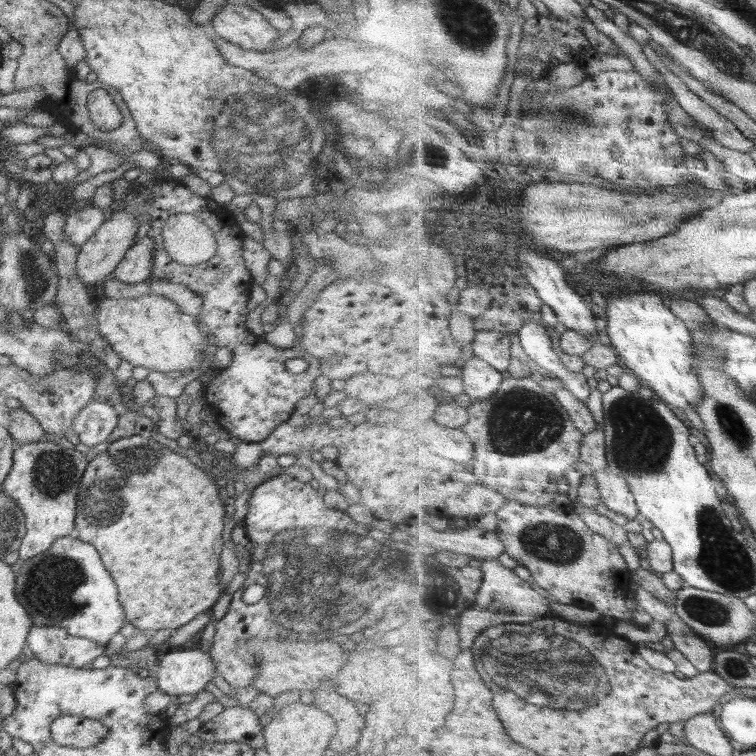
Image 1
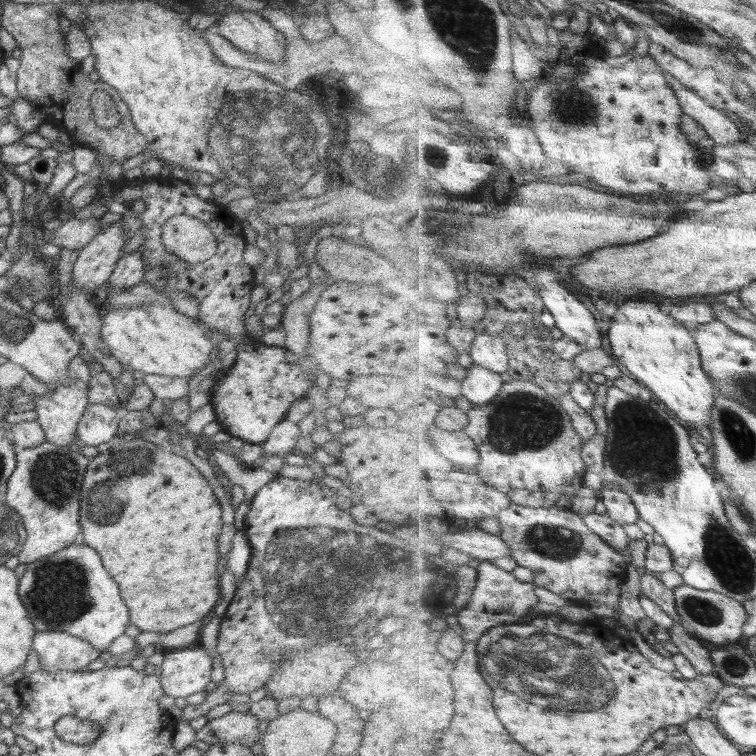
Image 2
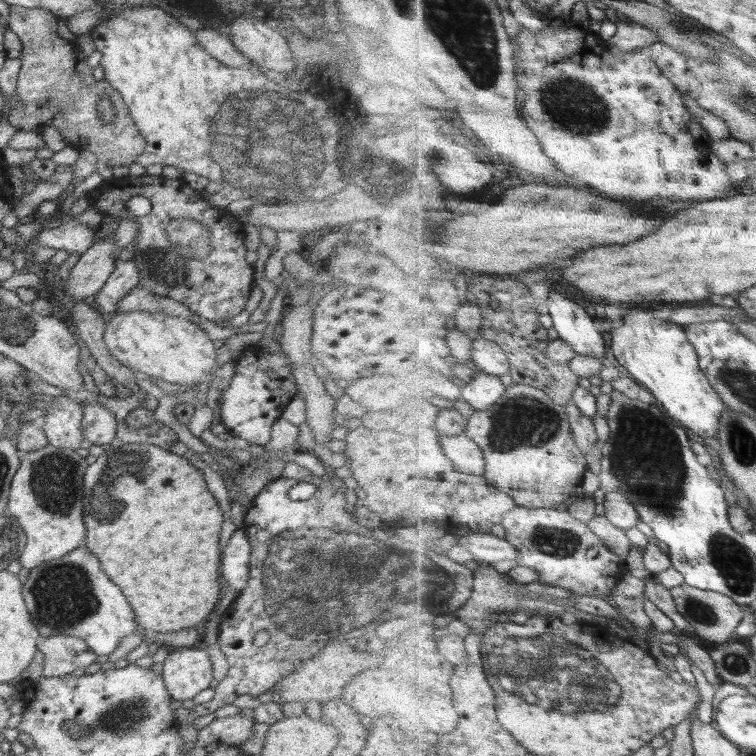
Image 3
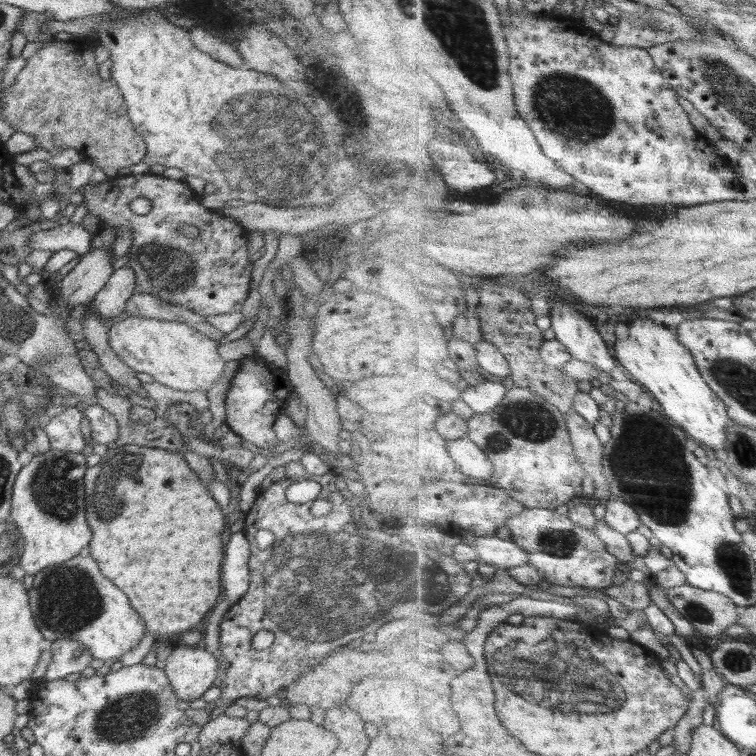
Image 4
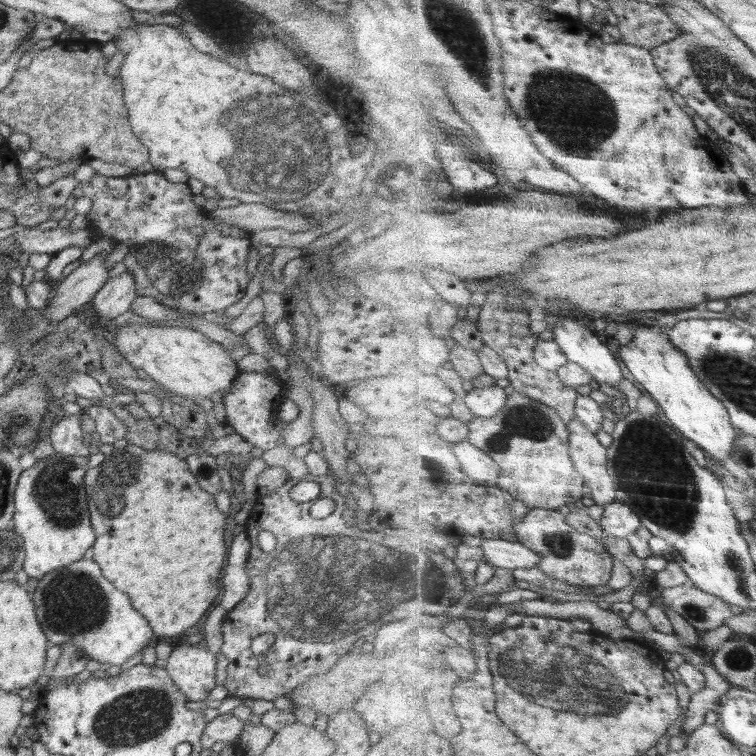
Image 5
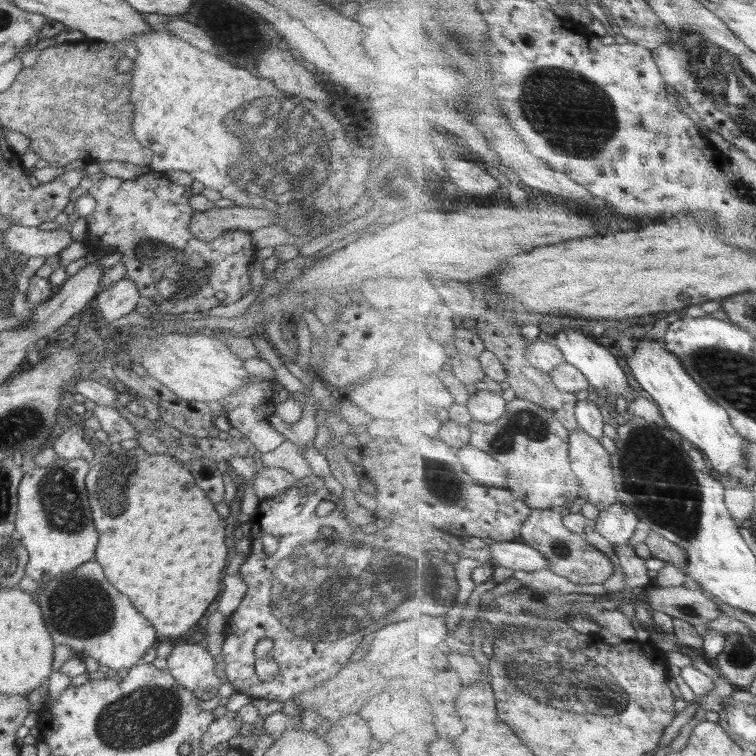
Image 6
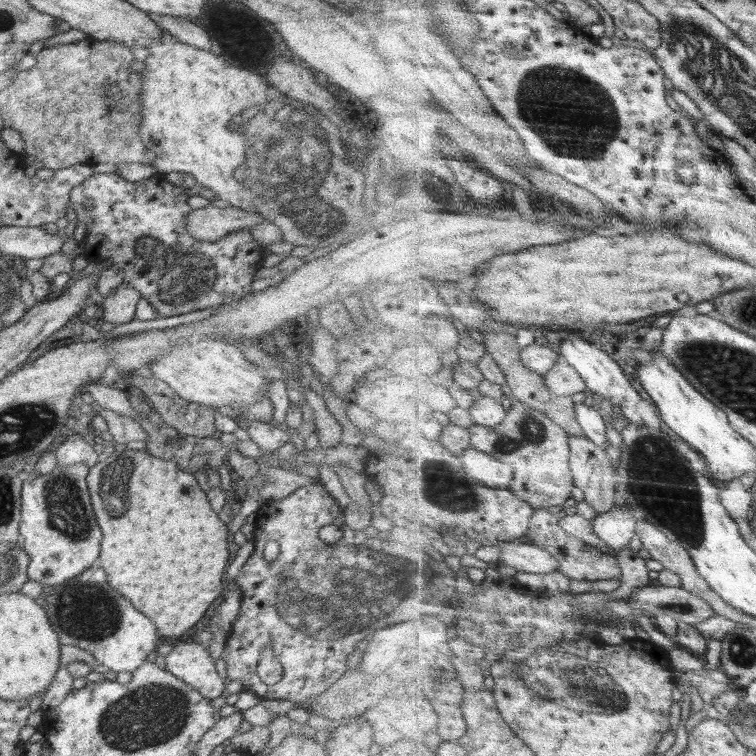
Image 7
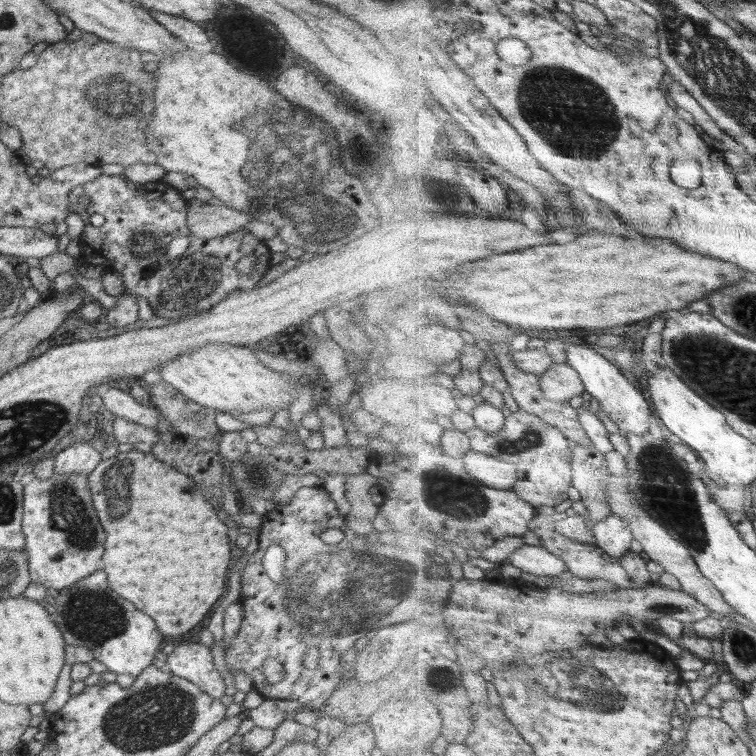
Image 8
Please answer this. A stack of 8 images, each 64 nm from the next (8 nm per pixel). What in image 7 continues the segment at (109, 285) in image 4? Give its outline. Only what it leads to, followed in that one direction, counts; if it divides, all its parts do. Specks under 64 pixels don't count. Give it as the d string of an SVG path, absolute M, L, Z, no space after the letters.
M122 283L113 293L105 297L103 304L102 321L124 324L134 318L138 299L141 294L130 285Z

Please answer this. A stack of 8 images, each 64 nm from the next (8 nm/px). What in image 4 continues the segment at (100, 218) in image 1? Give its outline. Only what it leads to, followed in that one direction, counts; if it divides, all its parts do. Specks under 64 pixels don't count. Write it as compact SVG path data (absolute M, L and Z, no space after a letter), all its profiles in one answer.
M68 223L56 228L43 230L37 228L30 235L29 246L33 250L73 250L78 255L90 250L93 234L86 231L82 224Z

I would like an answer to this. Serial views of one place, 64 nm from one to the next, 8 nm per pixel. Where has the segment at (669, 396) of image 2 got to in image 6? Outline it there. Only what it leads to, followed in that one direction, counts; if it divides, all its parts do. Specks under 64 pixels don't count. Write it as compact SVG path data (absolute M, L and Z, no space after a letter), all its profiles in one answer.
M644 336L640 339L635 353L627 358L627 362L639 384L659 404L669 426L681 432L686 440L703 452L709 467L726 475L734 466L751 468L745 453L748 439L732 424L728 409L696 382L693 374L684 368L678 357L667 349L665 342Z

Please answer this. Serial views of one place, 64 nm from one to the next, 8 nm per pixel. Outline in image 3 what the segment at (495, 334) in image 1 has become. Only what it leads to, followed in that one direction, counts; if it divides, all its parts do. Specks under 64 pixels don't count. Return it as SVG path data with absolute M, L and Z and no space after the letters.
M482 337L474 341L473 347L474 363L479 369L498 376L510 374L508 354L499 342Z

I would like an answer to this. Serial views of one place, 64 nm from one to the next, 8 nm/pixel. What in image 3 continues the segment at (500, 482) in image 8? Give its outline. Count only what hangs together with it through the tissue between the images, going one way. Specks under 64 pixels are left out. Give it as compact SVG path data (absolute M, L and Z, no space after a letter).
M467 433L458 436L442 434L442 446L445 453L462 472L484 477L487 467L484 451Z

